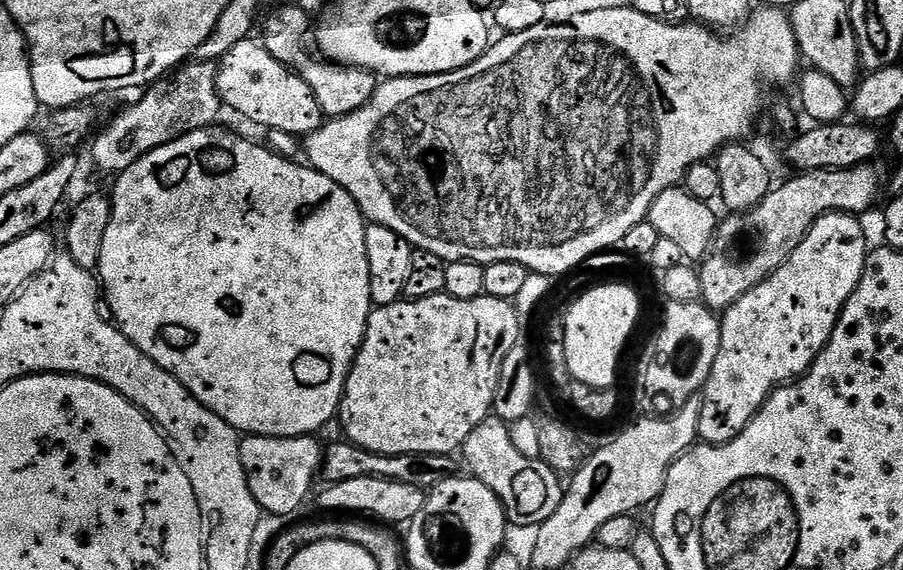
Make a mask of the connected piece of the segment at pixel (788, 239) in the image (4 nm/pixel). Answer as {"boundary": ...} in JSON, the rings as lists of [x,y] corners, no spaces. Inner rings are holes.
{"boundary":[[[867,163],[837,172],[802,172],[793,175],[793,180],[788,180],[785,184],[777,183],[769,191],[767,198],[749,212],[725,215],[725,220],[723,217],[719,221],[711,250],[698,268],[703,303],[713,310],[723,310],[738,302],[738,298],[770,278],[770,274],[774,274],[774,270],[778,270],[778,266],[782,266],[790,258],[790,254],[794,254],[802,238],[806,238],[813,222],[820,216],[825,216],[828,212],[861,214],[860,212],[870,211],[880,196],[880,176],[872,167],[871,163]]]}

